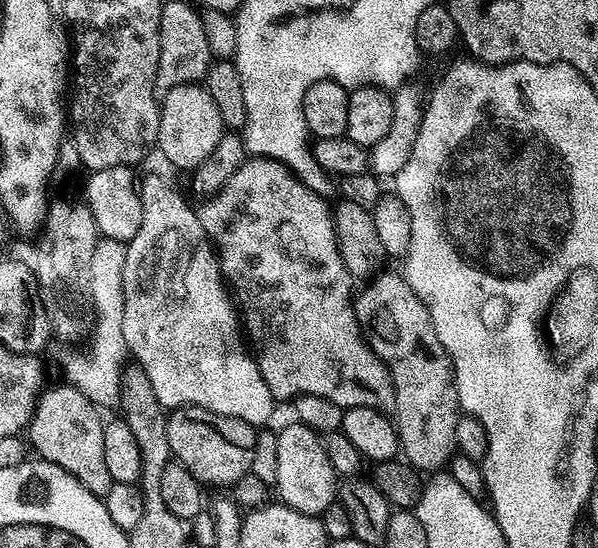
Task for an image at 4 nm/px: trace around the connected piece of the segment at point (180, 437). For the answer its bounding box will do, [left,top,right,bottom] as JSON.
[166,405,257,487]

